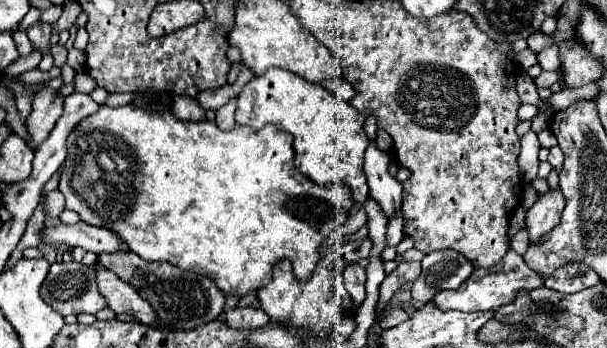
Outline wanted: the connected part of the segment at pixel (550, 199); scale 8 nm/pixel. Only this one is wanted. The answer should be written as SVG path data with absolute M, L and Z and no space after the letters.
M550 191L542 195L526 213L526 229L530 241L542 241L556 225L564 211L564 195L560 191Z

